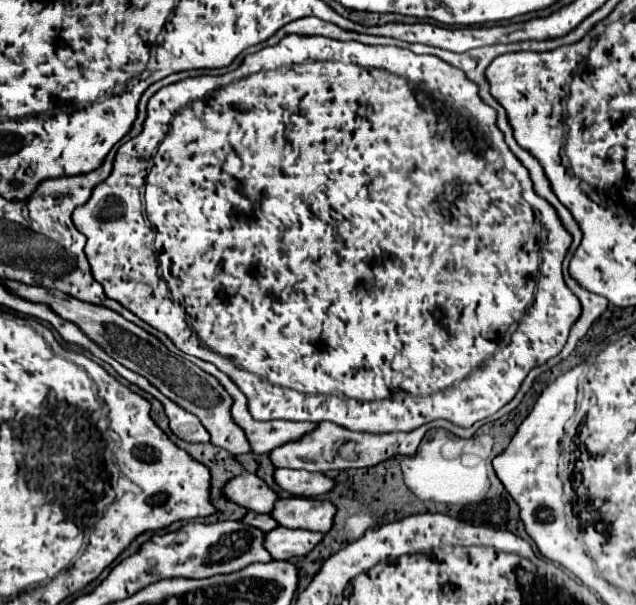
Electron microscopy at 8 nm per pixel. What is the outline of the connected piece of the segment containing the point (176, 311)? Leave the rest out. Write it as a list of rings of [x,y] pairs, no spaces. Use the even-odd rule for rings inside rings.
[[[292,34],[292,36],[284,36],[272,48],[262,48],[260,52],[248,54],[244,58],[244,62],[234,72],[220,74],[220,76],[184,78],[176,84],[170,84],[170,86],[158,90],[148,102],[148,116],[144,120],[142,132],[136,138],[128,140],[126,144],[122,144],[118,148],[112,174],[94,188],[92,198],[84,206],[74,210],[72,220],[74,220],[74,226],[88,238],[84,252],[90,260],[94,278],[106,290],[106,296],[120,302],[124,308],[134,312],[138,318],[142,318],[144,322],[148,322],[156,330],[164,332],[176,344],[176,348],[180,352],[196,356],[196,358],[206,360],[206,362],[212,362],[224,374],[228,374],[230,380],[246,396],[248,410],[250,410],[254,420],[276,420],[276,418],[294,420],[294,422],[300,422],[300,420],[324,422],[324,420],[328,420],[328,422],[334,422],[334,424],[344,426],[348,430],[372,432],[372,434],[412,432],[418,426],[422,426],[426,422],[432,422],[432,420],[438,420],[438,418],[450,420],[452,424],[456,424],[460,428],[470,428],[474,422],[484,420],[484,418],[492,416],[494,412],[498,412],[502,406],[506,406],[516,396],[516,392],[520,390],[524,378],[528,376],[528,372],[532,368],[536,368],[536,366],[540,366],[540,364],[544,364],[550,358],[560,354],[560,350],[564,348],[564,344],[568,340],[568,332],[570,332],[572,324],[580,316],[580,302],[568,290],[568,286],[564,284],[562,273],[562,263],[570,247],[570,242],[572,242],[572,236],[566,232],[556,210],[534,192],[528,170],[522,166],[522,162],[518,162],[518,158],[512,154],[511,150],[508,150],[504,136],[496,126],[496,112],[480,100],[478,86],[474,82],[470,82],[466,78],[466,74],[452,68],[450,64],[446,64],[438,56],[430,56],[430,54],[418,56],[418,54],[414,54],[410,50],[404,50],[404,48],[398,48],[398,46],[368,46],[368,44],[360,44],[360,42],[340,42],[340,40],[332,40],[332,38],[326,38],[326,36]],[[158,134],[164,134],[164,138],[160,142],[158,142]],[[434,318],[436,318],[436,324],[440,324],[442,334],[440,332],[434,334]],[[386,398],[390,398],[390,402],[394,402],[394,404],[368,404],[372,400],[386,400]]]

